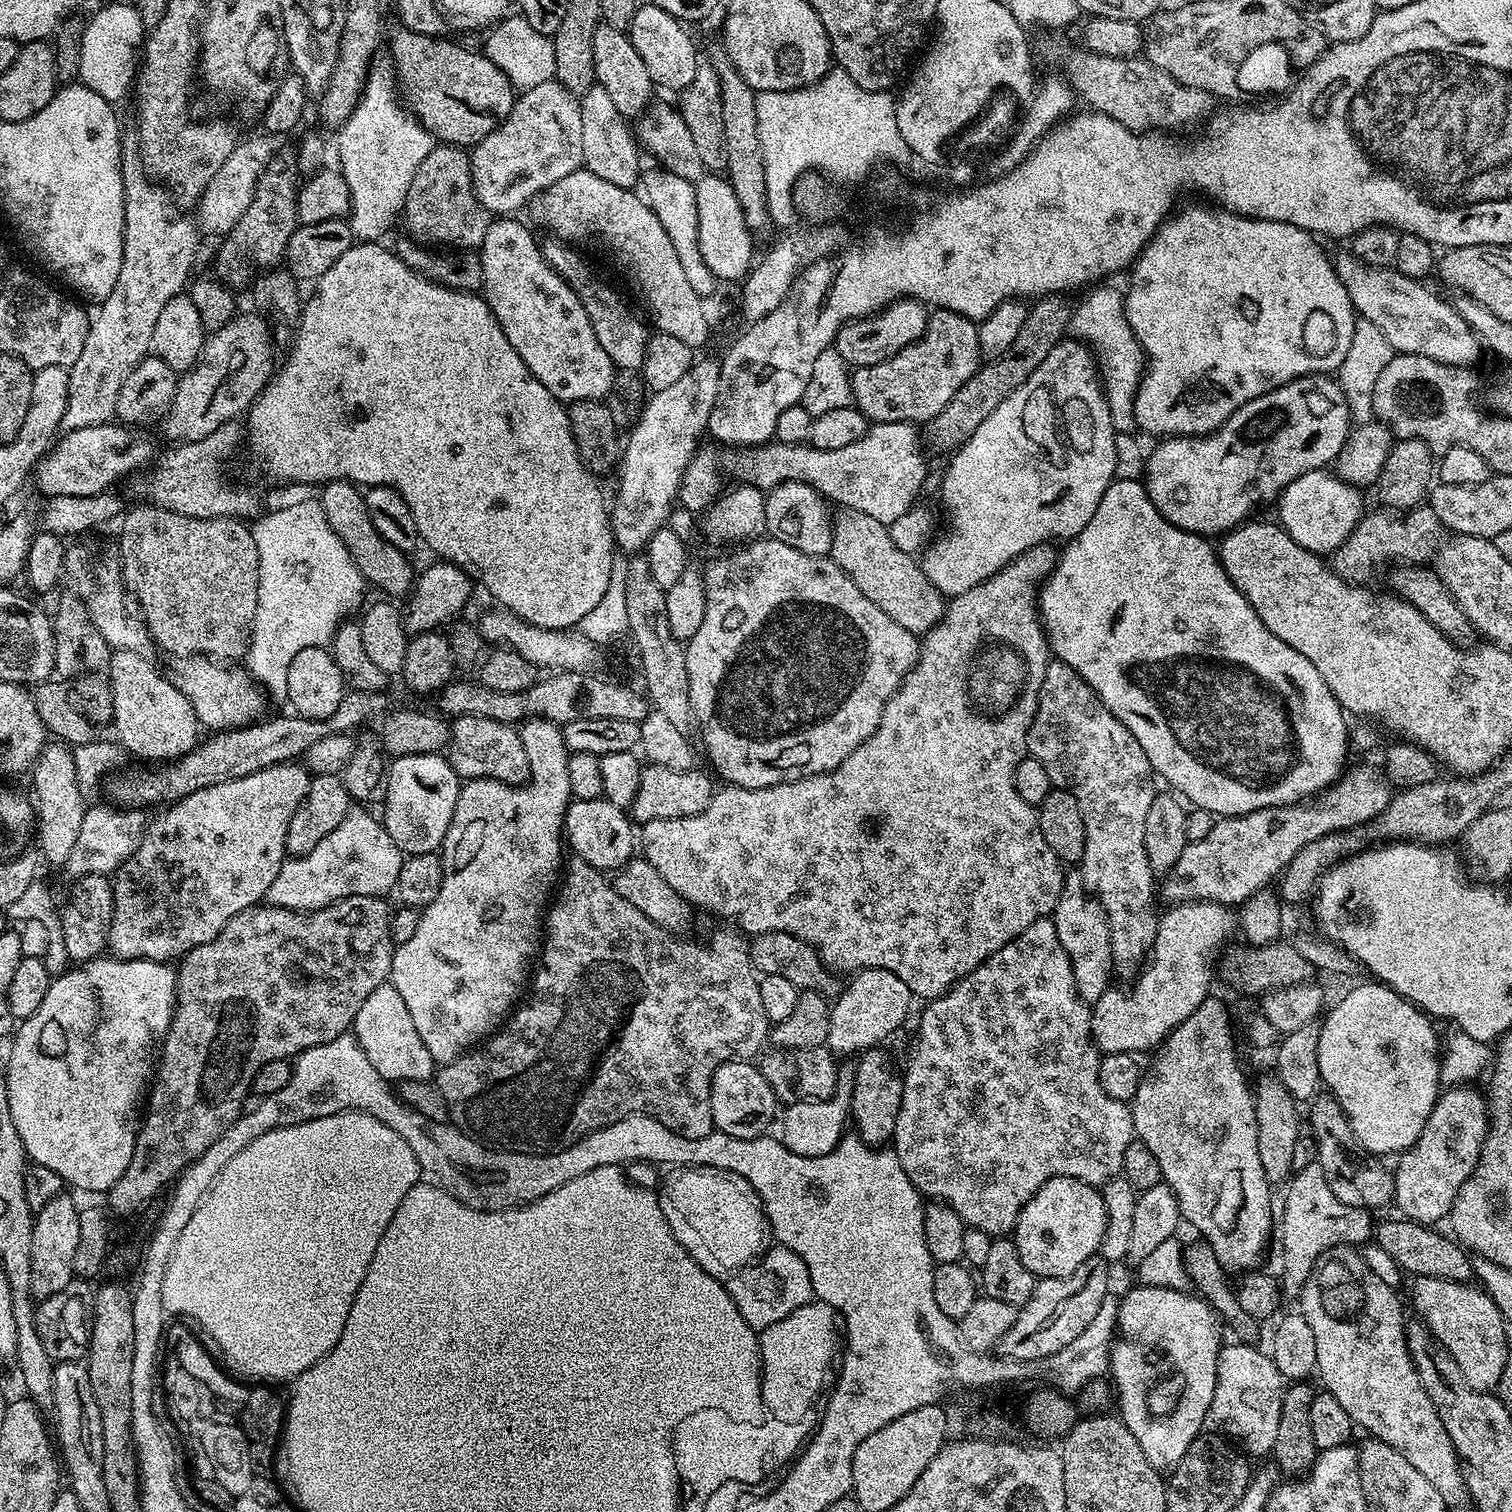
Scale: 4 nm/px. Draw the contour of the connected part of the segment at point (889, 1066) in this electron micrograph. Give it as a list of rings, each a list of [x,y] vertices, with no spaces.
[[[880,1046],[865,1050],[857,1059],[854,1086],[851,1089],[850,1116],[855,1131],[869,1147],[885,1145],[892,1137],[893,1128],[897,1124],[898,1110],[901,1109],[902,1086],[904,1085],[902,1070],[897,1066],[893,1056]]]

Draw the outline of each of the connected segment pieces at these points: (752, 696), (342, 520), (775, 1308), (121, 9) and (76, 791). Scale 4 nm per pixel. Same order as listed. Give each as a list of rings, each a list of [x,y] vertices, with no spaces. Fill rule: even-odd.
[[[757,538],[737,547],[729,556],[720,556],[703,569],[704,613],[702,626],[694,630],[692,637],[684,644],[686,654],[686,674],[690,682],[690,706],[695,727],[700,728],[700,740],[704,743],[704,752],[712,763],[711,771],[722,776],[729,785],[738,788],[761,788],[786,784],[803,776],[813,776],[829,772],[838,767],[859,744],[866,742],[882,718],[886,702],[900,689],[900,683],[906,674],[916,665],[920,657],[920,640],[917,633],[905,630],[890,618],[882,614],[862,590],[828,556],[811,556],[786,546],[771,538]]]
[[[330,480],[319,489],[318,499],[326,514],[326,522],[330,522],[330,530],[342,538],[342,546],[346,546],[346,554],[358,566],[365,581],[376,588],[381,588],[389,597],[407,597],[414,583],[414,571],[409,557],[394,546],[390,546],[376,530],[374,522],[370,522],[370,514],[366,510],[364,492],[350,480]]]
[[[781,1244],[773,1245],[759,1263],[736,1272],[724,1285],[734,1298],[738,1312],[754,1328],[765,1328],[781,1321],[800,1306],[808,1304],[815,1295],[804,1259]]]
[[[114,2],[102,7],[85,26],[83,27],[83,38],[80,40],[80,53],[82,59],[79,62],[81,83],[87,85],[88,88],[94,90],[96,94],[101,94],[102,98],[106,98],[108,103],[116,104],[127,93],[131,93],[135,78],[143,53],[143,43],[146,39],[146,29],[144,23],[141,22],[139,9],[132,3],[124,4],[122,2]]]
[[[48,742],[40,752],[40,757],[30,769],[34,795],[34,832],[40,836],[39,855],[52,864],[67,865],[72,859],[74,842],[78,838],[78,830],[82,826],[82,818],[86,811],[85,793],[80,790],[76,777],[76,767],[72,757],[73,749],[63,742]]]

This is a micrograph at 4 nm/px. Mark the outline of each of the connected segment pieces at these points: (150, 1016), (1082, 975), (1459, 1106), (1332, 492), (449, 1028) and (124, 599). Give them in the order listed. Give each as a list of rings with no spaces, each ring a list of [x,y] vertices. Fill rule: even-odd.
[[[115,958],[85,960],[79,966],[69,967],[67,971],[53,979],[50,990],[46,990],[44,1005],[44,1163],[54,1174],[64,1179],[65,1185],[81,1188],[84,1192],[106,1194],[126,1174],[130,1158],[134,1154],[136,1134],[142,1123],[139,1108],[145,1103],[150,1091],[150,1081],[154,1076],[154,1053],[158,1048],[158,1038],[163,1037],[172,1024],[172,1014],[176,1010],[176,973],[171,963],[163,960],[118,960]]]
[[[1078,872],[1065,875],[1062,894],[1059,895],[1050,918],[1055,924],[1058,940],[1072,963],[1076,993],[1083,998],[1085,1004],[1092,1006],[1110,987],[1108,979],[1114,976],[1112,943],[1105,911],[1095,897],[1089,894]]]
[[[1476,1086],[1445,1087],[1440,1097],[1436,1099],[1430,1118],[1426,1118],[1426,1126],[1422,1126],[1422,1134],[1408,1148],[1407,1152],[1399,1153],[1400,1160],[1394,1167],[1396,1182],[1395,1207],[1400,1207],[1399,1215],[1410,1219],[1415,1224],[1436,1226],[1440,1219],[1447,1217],[1452,1210],[1452,1203],[1462,1190],[1462,1186],[1470,1178],[1476,1168],[1484,1139],[1488,1133],[1488,1102],[1483,1091]]]
[[[1313,474],[1290,482],[1278,497],[1280,517],[1278,523],[1298,546],[1321,558],[1331,557],[1333,552],[1350,538],[1365,511],[1361,489],[1348,484],[1335,474]]]
[[[543,718],[523,721],[518,731],[526,746],[526,758],[530,758],[528,783],[517,786],[483,778],[469,780],[461,787],[454,818],[442,845],[441,888],[437,897],[420,912],[414,938],[392,953],[390,983],[406,998],[418,1038],[422,1038],[426,1050],[430,1050],[432,1059],[440,1066],[475,1049],[517,1007],[530,976],[528,959],[532,955],[533,959],[541,947],[542,921],[562,872],[560,844],[562,848],[564,815],[574,799],[570,790],[570,753],[564,744],[564,733],[561,725]]]
[[[84,540],[67,549],[64,554],[64,574],[67,583],[72,583],[71,591],[90,610],[90,618],[98,630],[100,639],[107,642],[109,648],[130,650],[143,653],[149,647],[148,622],[140,611],[140,604],[124,586],[124,577],[120,575],[120,557],[117,549],[100,540]]]

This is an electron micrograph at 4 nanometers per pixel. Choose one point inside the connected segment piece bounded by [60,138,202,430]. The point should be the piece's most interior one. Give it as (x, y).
(160, 243)

